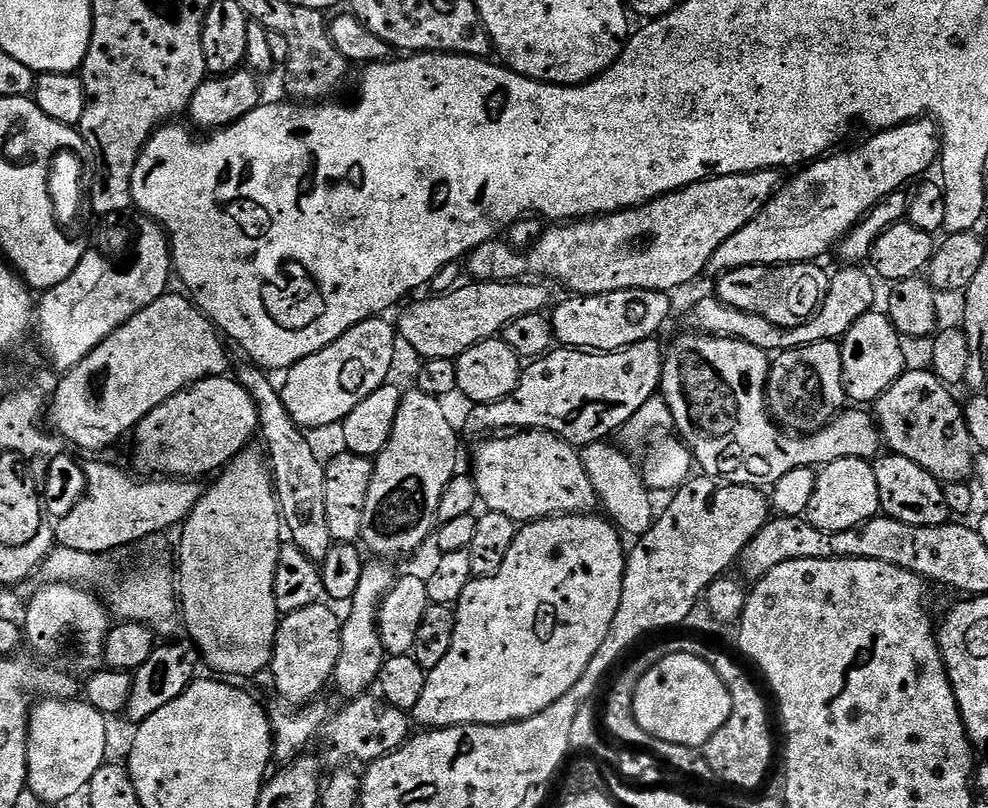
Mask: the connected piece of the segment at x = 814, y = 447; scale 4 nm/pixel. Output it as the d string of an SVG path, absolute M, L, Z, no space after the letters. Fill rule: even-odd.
M691 335L678 337L673 342L672 349L667 349L659 395L663 396L666 406L670 406L675 431L679 439L692 451L693 461L701 473L713 478L726 478L730 484L775 486L783 476L790 474L790 470L795 468L811 469L812 464L823 466L830 462L838 462L838 458L851 456L871 461L881 455L882 437L871 411L844 410L825 428L819 428L811 434L793 434L781 428L768 411L766 393L770 367L769 353L741 340L729 340L726 336Z

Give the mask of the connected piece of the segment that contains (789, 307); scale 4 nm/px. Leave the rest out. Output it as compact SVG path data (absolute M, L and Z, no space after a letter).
M816 262L807 264L759 264L758 266L746 266L738 270L730 270L725 272L723 276L715 281L715 295L722 302L726 302L730 306L734 306L740 310L746 310L750 314L762 314L762 318L770 318L770 322L774 322L778 328L796 328L800 324L804 324L816 309L819 308L824 295L828 293L829 273L820 269L821 265Z

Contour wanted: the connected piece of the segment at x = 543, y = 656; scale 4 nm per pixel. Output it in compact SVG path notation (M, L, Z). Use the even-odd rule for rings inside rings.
M577 514L574 516L548 516L544 520L533 520L525 523L517 531L514 538L514 546L506 554L506 562L493 576L481 576L473 578L462 590L460 599L455 605L456 625L454 626L454 643L450 646L450 654L434 666L434 670L427 672L426 686L422 690L422 698L418 698L418 706L414 706L410 716L416 720L424 730L438 728L452 728L455 724L512 724L516 720L525 720L558 702L578 678L590 666L590 658L598 654L598 646L606 642L606 634L610 634L610 622L614 622L614 614L618 614L618 602L622 602L622 582L624 581L624 566L626 563L626 544L622 539L622 533L612 520L597 514Z

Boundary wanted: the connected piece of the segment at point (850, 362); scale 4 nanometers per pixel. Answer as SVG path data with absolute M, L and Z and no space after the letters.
M880 310L862 314L854 326L842 337L842 374L844 375L844 395L853 405L868 406L890 389L894 382L906 371L904 364L904 344L902 335L889 315Z

